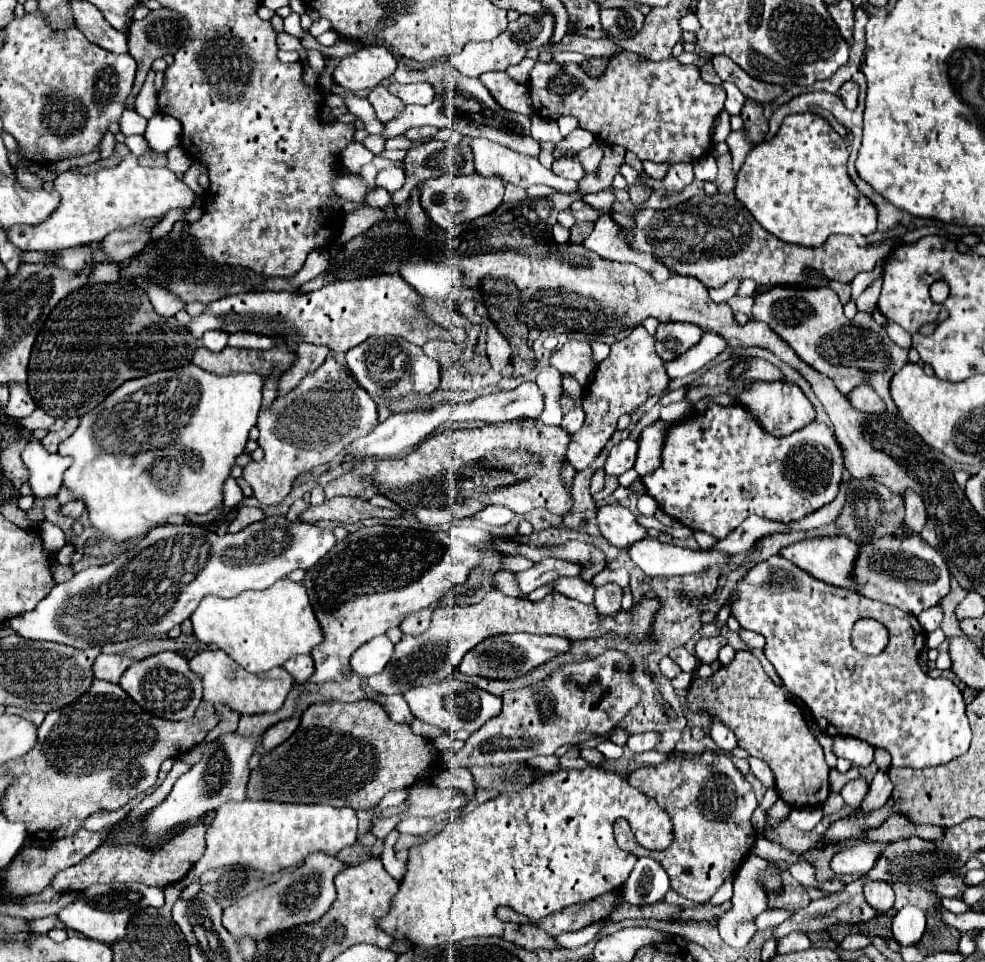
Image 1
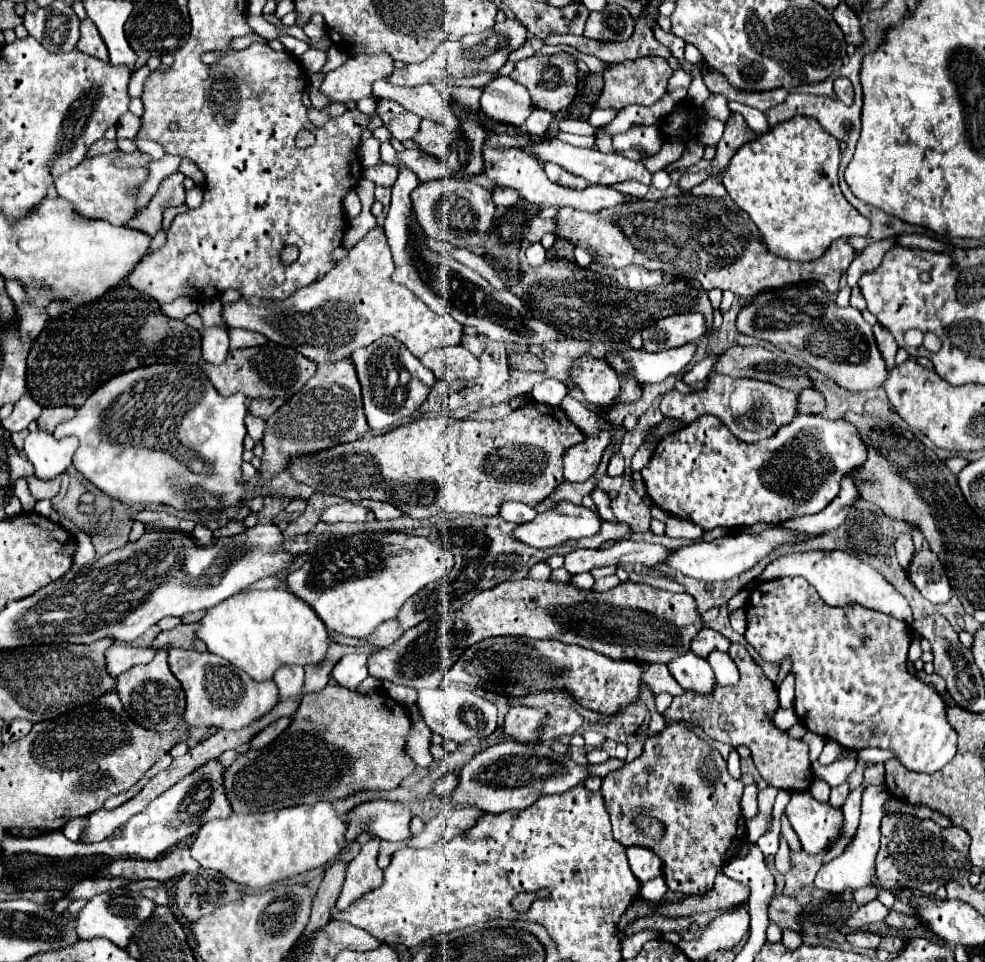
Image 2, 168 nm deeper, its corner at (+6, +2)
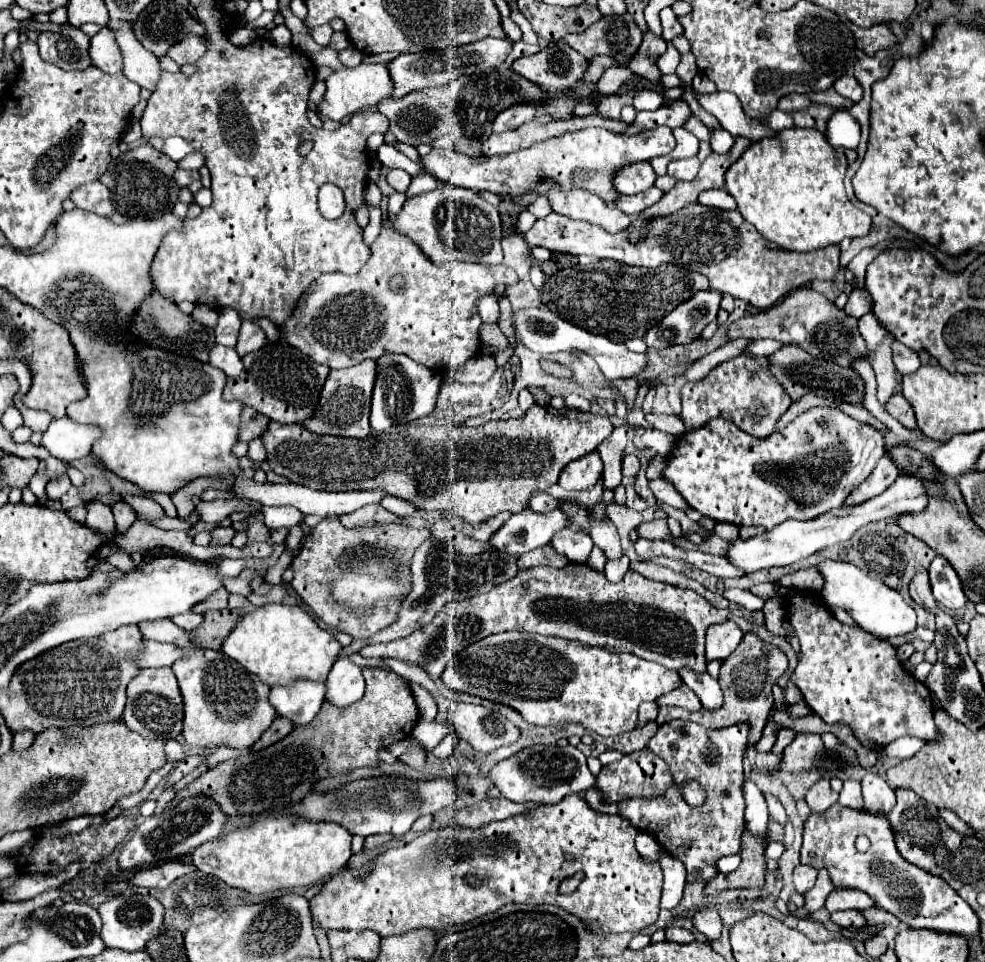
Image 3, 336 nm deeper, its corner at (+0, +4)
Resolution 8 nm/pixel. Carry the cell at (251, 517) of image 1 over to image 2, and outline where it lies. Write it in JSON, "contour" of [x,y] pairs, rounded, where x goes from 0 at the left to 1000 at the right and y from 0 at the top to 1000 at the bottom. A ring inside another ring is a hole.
{"contour":[[[236,541],[227,549],[219,551],[217,557],[219,559],[223,559],[223,557],[238,557],[238,555],[244,555],[244,553],[248,553],[248,543],[246,541]]]}

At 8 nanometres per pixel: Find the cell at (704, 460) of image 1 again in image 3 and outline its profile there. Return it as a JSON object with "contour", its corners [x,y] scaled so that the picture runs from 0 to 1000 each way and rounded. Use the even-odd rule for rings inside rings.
{"contour":[[[828,422],[828,424],[822,424],[814,430],[810,430],[794,449],[788,449],[782,455],[765,455],[765,453],[757,451],[755,447],[751,447],[749,443],[745,443],[745,439],[735,437],[735,435],[727,435],[727,439],[719,439],[719,443],[713,443],[711,447],[701,447],[688,455],[688,459],[680,472],[680,478],[678,478],[678,486],[674,489],[674,497],[678,501],[682,501],[684,507],[694,516],[698,526],[705,528],[707,532],[711,532],[713,536],[719,536],[727,543],[741,543],[747,547],[776,547],[778,551],[784,551],[784,547],[788,547],[796,541],[802,541],[802,538],[826,541],[826,538],[830,538],[830,536],[835,536],[847,528],[853,528],[857,524],[857,520],[861,518],[861,514],[885,493],[885,489],[887,489],[889,480],[895,476],[895,472],[897,472],[897,451],[895,449],[891,449],[889,445],[885,445],[881,441],[875,441],[875,439],[863,435],[861,430],[857,430],[851,424]]]}

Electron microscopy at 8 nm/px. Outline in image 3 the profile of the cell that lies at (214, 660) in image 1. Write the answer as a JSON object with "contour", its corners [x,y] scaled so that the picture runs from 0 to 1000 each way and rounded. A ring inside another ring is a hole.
{"contour":[[[173,642],[166,644],[146,644],[140,649],[146,663],[156,663],[162,667],[177,667],[189,676],[189,684],[181,686],[175,696],[181,705],[185,730],[187,730],[187,757],[185,765],[195,778],[254,778],[266,761],[280,746],[280,738],[272,730],[274,713],[264,709],[258,701],[250,699],[242,688],[231,686],[219,676],[199,676],[189,659]]]}

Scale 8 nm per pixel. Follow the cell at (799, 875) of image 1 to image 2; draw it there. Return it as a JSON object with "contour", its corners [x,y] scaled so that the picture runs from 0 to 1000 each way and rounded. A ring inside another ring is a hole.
{"contour":[[[796,869],[792,871],[792,884],[790,884],[790,888],[788,888],[788,904],[790,904],[790,906],[794,906],[794,909],[798,909],[798,906],[802,906],[802,904],[804,904],[802,881],[800,881],[800,877],[798,877]]]}

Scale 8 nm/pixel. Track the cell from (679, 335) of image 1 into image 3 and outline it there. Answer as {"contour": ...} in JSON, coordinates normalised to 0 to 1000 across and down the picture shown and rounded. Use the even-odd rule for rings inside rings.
{"contour":[[[727,301],[707,304],[656,347],[656,358],[664,364],[672,364],[684,358],[698,358],[707,353],[711,345],[727,331],[731,314],[733,306]]]}

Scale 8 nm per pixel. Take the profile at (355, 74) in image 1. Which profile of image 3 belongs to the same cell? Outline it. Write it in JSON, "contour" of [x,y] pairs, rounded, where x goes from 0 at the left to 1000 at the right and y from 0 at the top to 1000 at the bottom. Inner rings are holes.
{"contour":[[[365,67],[359,71],[349,71],[341,73],[333,83],[331,83],[331,98],[327,106],[323,108],[323,119],[333,123],[333,125],[349,125],[351,121],[357,121],[359,116],[368,112],[378,112],[384,110],[388,104],[398,100],[398,83],[390,67]]]}

